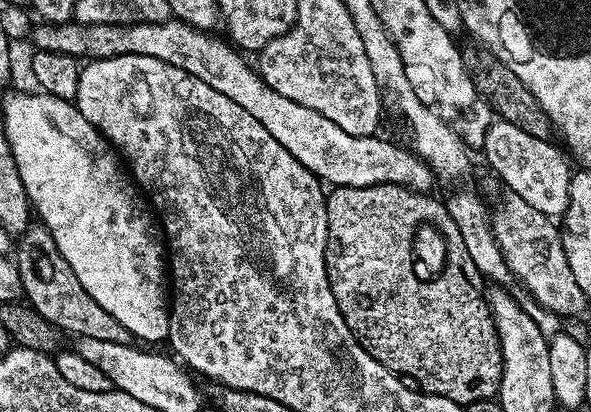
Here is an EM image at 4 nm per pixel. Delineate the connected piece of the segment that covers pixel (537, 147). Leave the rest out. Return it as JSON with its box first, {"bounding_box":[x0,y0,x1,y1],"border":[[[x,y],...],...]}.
{"bounding_box":[483,120,571,220],"border":[[[494,120],[489,125],[483,153],[490,168],[501,177],[508,193],[527,200],[531,208],[539,208],[539,212],[557,220],[564,215],[569,203],[571,169],[569,170],[570,159],[564,153],[561,155],[553,144],[543,138],[527,136],[527,132],[523,132],[523,128],[515,128],[515,124]]]}

